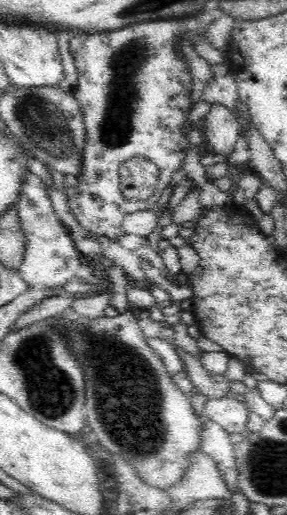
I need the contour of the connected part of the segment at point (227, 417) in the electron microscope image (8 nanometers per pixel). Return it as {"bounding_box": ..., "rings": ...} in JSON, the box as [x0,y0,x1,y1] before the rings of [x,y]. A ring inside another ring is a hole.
{"bounding_box":[203,397,248,434],"rings":[[[231,397],[209,398],[205,402],[203,414],[219,424],[228,434],[246,433],[248,405]]]}

